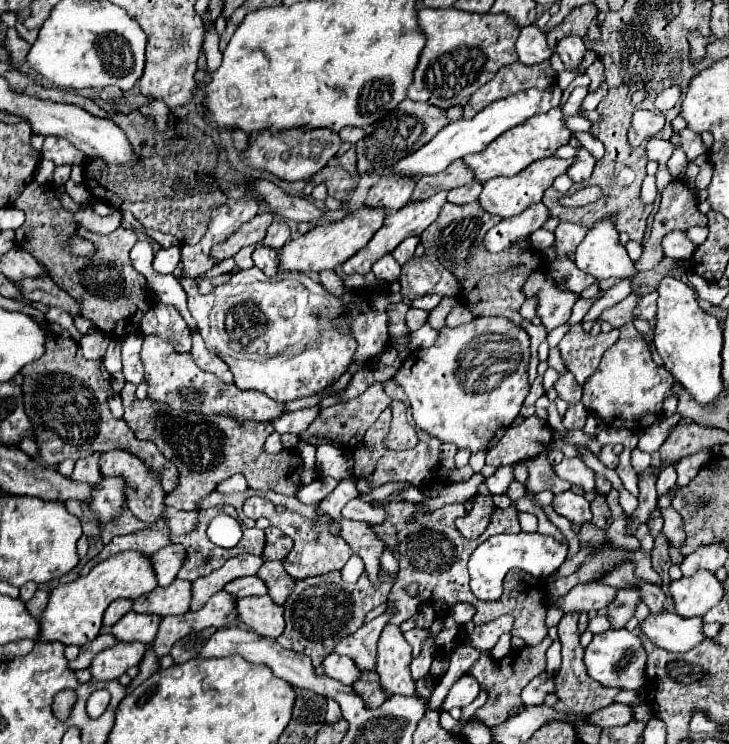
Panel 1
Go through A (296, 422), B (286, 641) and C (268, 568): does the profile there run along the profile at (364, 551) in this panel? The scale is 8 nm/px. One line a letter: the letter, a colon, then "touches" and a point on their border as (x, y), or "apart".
A: apart
B: touches (369, 579)
C: apart

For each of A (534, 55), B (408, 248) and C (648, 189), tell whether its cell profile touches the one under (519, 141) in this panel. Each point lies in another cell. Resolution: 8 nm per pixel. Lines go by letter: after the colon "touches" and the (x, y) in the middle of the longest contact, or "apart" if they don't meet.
A: apart
B: apart
C: apart

